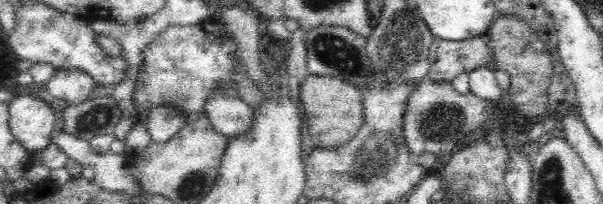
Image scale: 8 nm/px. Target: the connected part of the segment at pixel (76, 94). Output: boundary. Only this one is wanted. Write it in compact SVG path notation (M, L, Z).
M59 69L45 85L47 92L68 105L76 105L90 99L97 83L80 69Z

